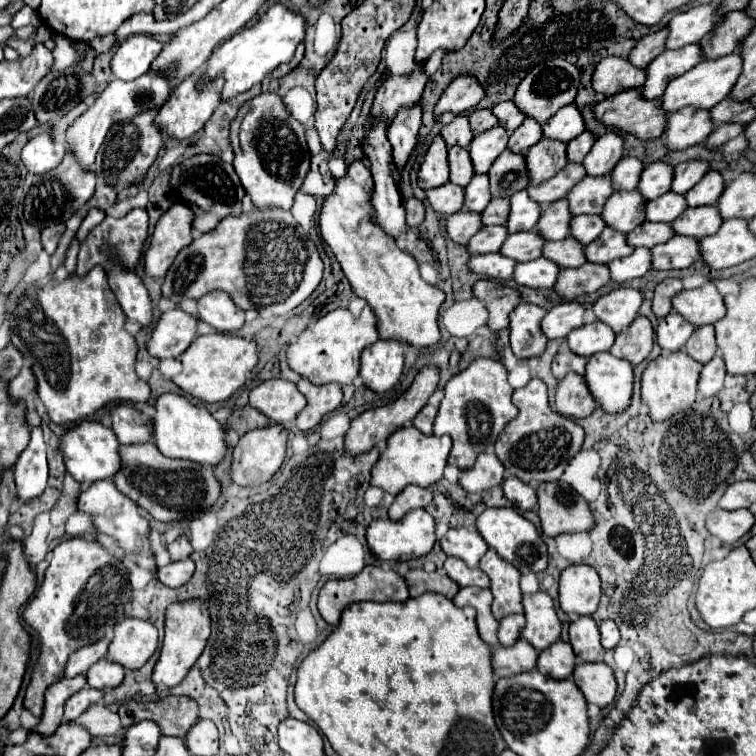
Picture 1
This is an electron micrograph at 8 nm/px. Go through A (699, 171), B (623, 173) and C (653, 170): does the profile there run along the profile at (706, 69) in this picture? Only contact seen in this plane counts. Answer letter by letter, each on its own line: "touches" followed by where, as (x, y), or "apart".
A: apart
B: apart
C: apart

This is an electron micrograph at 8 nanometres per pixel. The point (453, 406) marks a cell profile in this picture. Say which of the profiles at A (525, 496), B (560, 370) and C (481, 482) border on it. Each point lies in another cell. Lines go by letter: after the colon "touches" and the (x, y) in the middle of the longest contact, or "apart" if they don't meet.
A: apart
B: apart
C: touches (476, 458)

